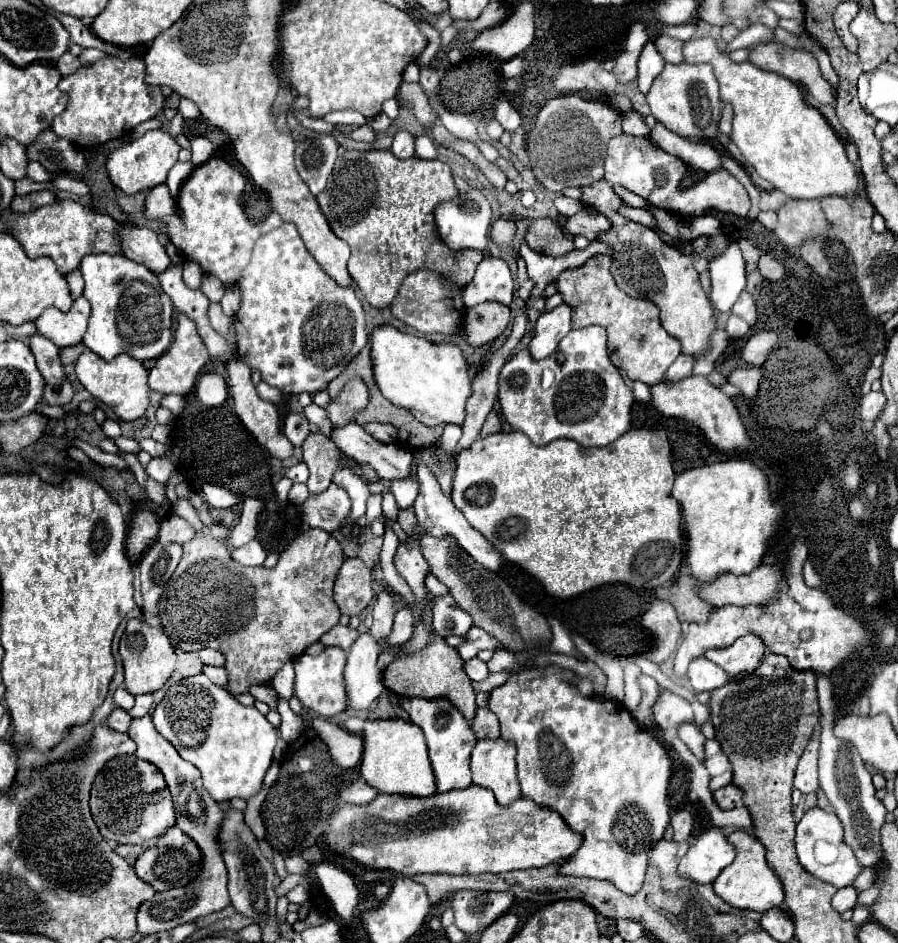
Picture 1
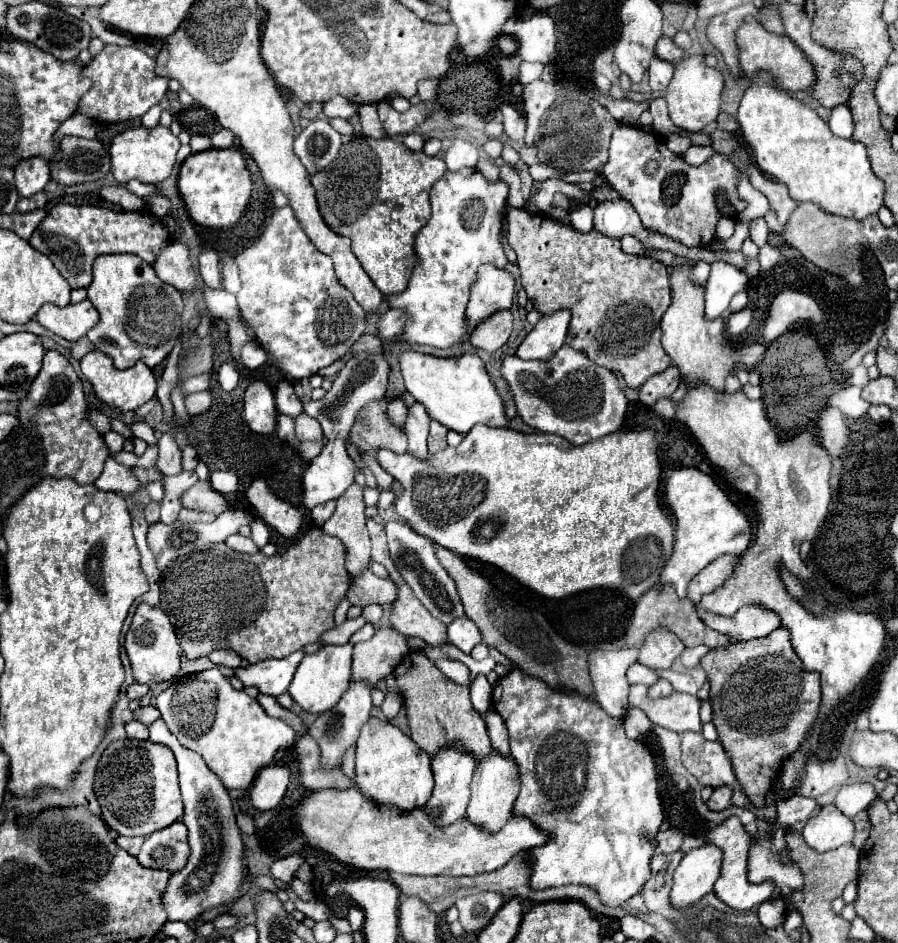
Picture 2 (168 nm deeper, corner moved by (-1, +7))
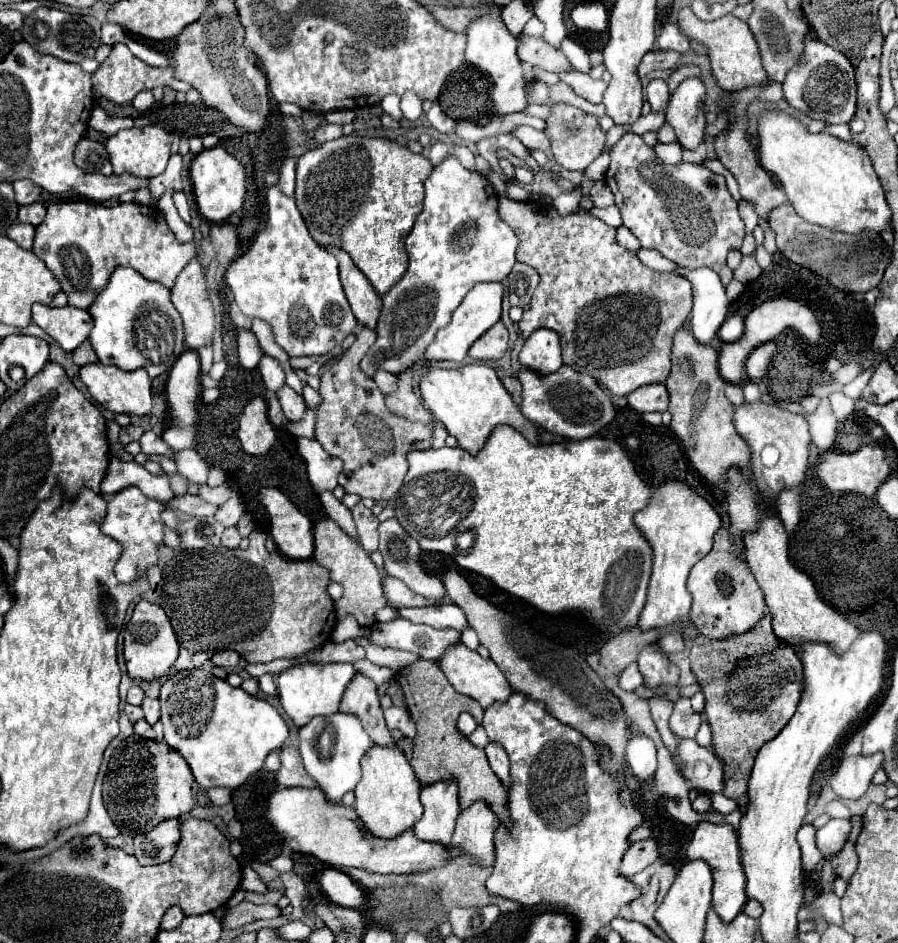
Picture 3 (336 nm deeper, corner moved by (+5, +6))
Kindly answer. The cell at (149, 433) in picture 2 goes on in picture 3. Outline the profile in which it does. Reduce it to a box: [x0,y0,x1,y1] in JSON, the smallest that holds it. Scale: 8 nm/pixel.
[140,431,174,457]

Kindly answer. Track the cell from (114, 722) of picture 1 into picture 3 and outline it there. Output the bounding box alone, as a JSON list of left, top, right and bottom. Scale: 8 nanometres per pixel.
[142,697,160,725]

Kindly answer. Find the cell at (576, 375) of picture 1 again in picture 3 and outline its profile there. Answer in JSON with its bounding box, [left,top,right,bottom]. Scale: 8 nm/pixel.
[518,365,616,439]

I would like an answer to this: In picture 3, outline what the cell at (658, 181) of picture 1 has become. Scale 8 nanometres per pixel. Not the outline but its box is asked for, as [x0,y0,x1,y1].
[604,133,744,285]

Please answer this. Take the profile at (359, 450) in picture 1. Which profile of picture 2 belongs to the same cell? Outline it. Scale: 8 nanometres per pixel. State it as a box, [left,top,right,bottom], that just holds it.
[378,424,674,602]

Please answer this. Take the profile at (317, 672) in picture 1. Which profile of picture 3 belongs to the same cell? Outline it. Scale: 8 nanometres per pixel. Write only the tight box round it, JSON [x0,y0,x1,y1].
[278,663,356,727]

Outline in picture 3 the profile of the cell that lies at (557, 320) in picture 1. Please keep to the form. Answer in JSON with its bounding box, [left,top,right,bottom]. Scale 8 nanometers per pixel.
[520,329,562,373]

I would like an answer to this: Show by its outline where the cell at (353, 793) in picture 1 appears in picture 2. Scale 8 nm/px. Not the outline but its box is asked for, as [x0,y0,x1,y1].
[294,732,354,790]

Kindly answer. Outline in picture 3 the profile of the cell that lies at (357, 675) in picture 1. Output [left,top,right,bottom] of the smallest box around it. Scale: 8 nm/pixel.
[300,711,374,803]

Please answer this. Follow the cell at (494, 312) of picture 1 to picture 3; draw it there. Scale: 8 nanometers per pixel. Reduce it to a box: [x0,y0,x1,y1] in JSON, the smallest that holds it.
[468,321,508,359]

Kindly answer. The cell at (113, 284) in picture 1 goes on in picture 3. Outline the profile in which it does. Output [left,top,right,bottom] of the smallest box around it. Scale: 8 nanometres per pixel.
[88,269,184,377]

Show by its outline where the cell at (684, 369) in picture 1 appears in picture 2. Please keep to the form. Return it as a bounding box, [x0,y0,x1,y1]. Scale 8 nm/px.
[640,366,680,406]

